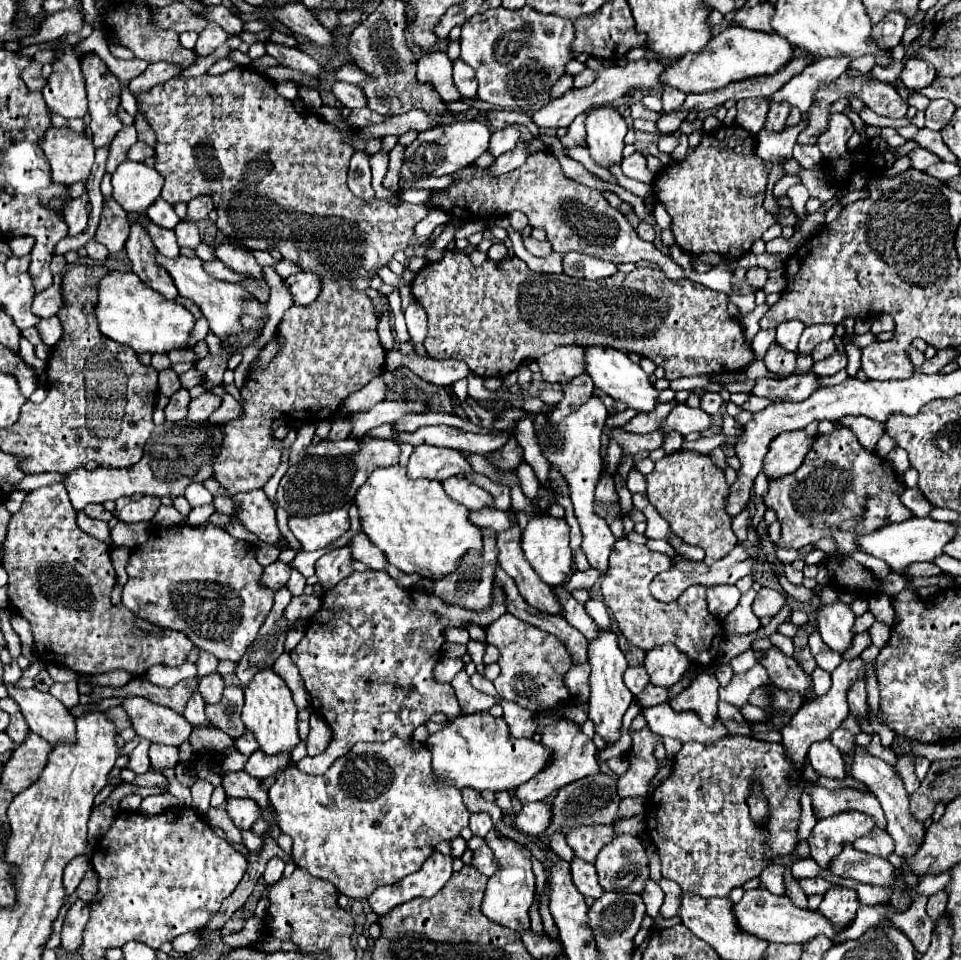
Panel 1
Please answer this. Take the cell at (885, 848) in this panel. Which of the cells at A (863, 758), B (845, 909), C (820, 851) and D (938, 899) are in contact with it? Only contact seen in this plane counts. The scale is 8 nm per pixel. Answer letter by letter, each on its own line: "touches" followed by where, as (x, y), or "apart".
A: touches (891, 838)
B: apart
C: touches (862, 835)
D: apart

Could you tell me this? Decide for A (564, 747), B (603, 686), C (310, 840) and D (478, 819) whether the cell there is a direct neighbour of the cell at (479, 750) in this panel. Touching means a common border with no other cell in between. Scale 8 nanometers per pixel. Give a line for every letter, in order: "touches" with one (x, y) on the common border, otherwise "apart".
A: touches (542, 769)
B: apart
C: touches (434, 771)
D: apart

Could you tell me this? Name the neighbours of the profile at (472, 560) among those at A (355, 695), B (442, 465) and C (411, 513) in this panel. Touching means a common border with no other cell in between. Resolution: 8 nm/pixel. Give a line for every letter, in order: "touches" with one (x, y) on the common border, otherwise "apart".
A: touches (466, 607)
B: apart
C: touches (463, 555)

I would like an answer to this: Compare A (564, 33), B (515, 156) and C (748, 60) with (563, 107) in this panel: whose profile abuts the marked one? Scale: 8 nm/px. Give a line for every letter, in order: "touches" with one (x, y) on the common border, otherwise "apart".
A: touches (540, 106)
B: apart
C: touches (670, 85)

